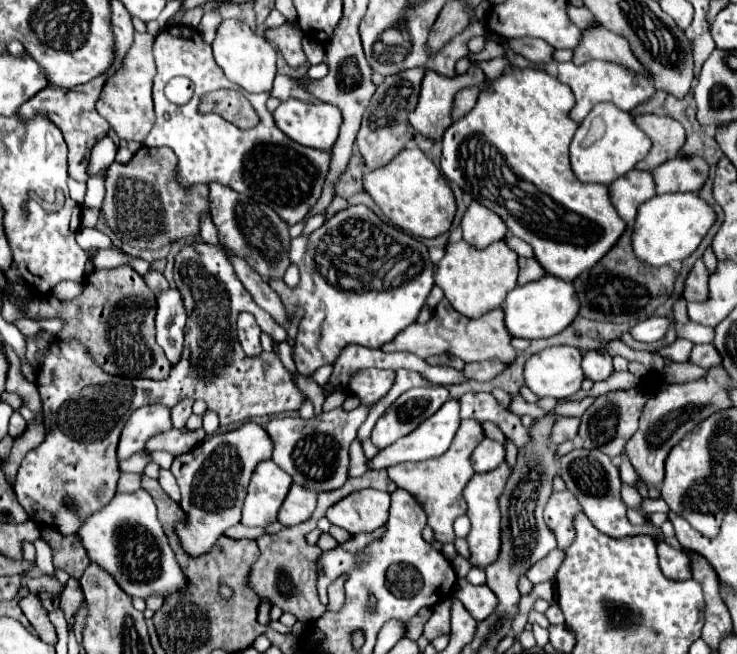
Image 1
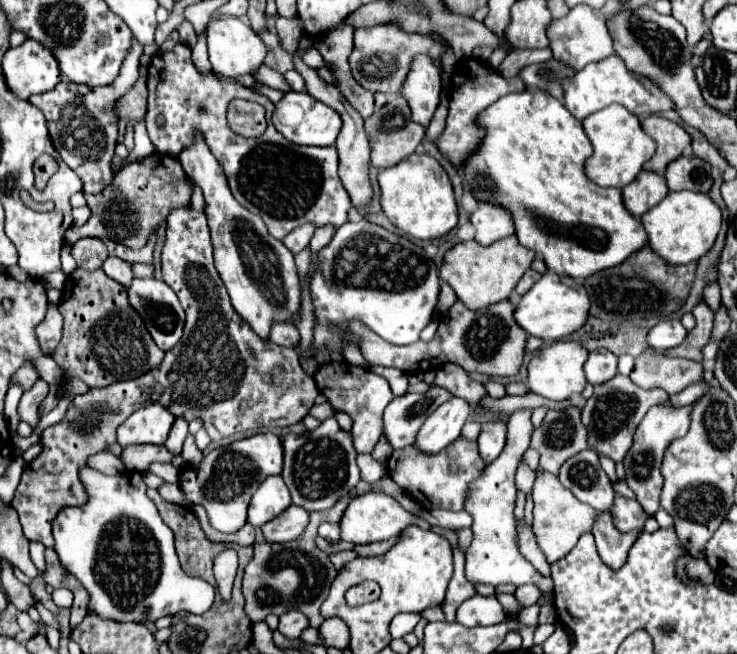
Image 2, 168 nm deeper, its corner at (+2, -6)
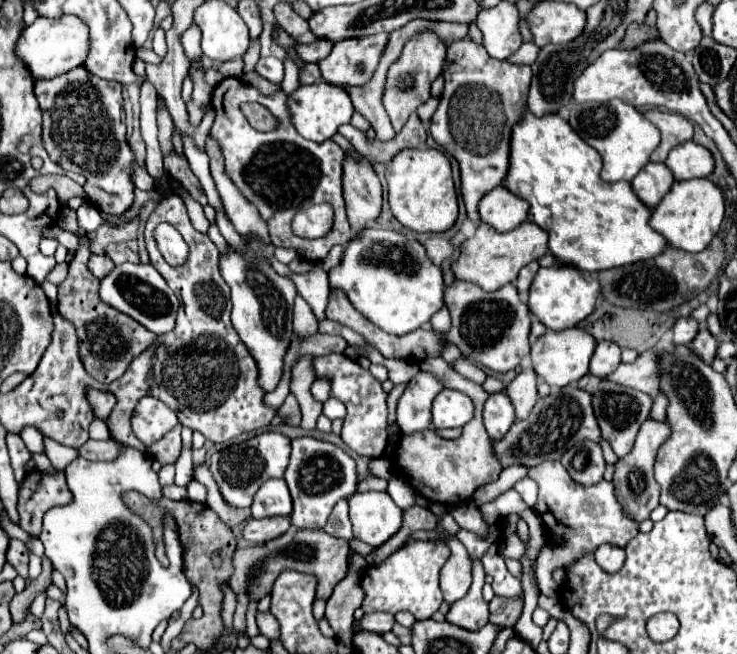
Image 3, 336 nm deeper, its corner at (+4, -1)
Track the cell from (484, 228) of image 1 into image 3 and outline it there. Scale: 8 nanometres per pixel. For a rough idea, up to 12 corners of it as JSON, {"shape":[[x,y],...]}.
{"shape":[[496,187],[478,205],[480,221],[512,231],[526,219],[528,203]]}

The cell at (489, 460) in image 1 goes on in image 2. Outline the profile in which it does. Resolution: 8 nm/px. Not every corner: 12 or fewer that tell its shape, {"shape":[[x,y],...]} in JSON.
{"shape":[[502,420],[482,424],[478,450],[486,464],[506,444],[506,424]]}

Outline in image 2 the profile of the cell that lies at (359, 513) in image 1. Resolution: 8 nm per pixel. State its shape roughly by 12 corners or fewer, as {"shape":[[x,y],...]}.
{"shape":[[382,492],[356,496],[346,508],[342,540],[372,544],[398,536],[414,518]]}

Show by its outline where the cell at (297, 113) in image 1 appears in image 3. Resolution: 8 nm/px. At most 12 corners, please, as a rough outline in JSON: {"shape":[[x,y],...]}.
{"shape":[[326,81],[288,95],[292,125],[304,139],[332,139],[354,107]]}

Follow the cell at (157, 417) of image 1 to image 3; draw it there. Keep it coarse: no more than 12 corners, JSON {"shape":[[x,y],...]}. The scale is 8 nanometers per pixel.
{"shape":[[156,397],[140,399],[132,431],[146,447],[162,439],[176,413]]}

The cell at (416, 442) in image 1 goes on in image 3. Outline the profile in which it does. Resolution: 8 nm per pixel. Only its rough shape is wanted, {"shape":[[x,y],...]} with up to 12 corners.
{"shape":[[442,389],[432,403],[432,429],[464,427],[472,399]]}

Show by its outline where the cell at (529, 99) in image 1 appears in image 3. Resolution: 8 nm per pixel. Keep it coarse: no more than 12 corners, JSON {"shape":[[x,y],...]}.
{"shape":[[524,107],[502,185],[560,263],[652,259],[628,181],[558,113]]}

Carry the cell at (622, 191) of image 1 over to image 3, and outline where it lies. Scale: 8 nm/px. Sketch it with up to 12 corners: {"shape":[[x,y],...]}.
{"shape":[[648,163],[634,179],[634,193],[656,207],[674,183],[664,163]]}

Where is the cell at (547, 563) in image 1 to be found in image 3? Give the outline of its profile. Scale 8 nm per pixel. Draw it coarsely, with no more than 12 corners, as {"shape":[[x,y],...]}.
{"shape":[[496,595],[490,601],[490,621],[514,627],[524,607],[520,599]]}

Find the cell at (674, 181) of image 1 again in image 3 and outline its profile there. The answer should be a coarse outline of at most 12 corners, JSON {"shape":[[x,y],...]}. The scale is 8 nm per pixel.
{"shape":[[680,143],[666,159],[676,181],[706,179],[714,171],[710,151]]}

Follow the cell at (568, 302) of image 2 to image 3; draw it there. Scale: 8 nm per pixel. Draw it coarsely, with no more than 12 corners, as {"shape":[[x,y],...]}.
{"shape":[[540,267],[528,309],[548,329],[576,327],[594,311],[594,273]]}

